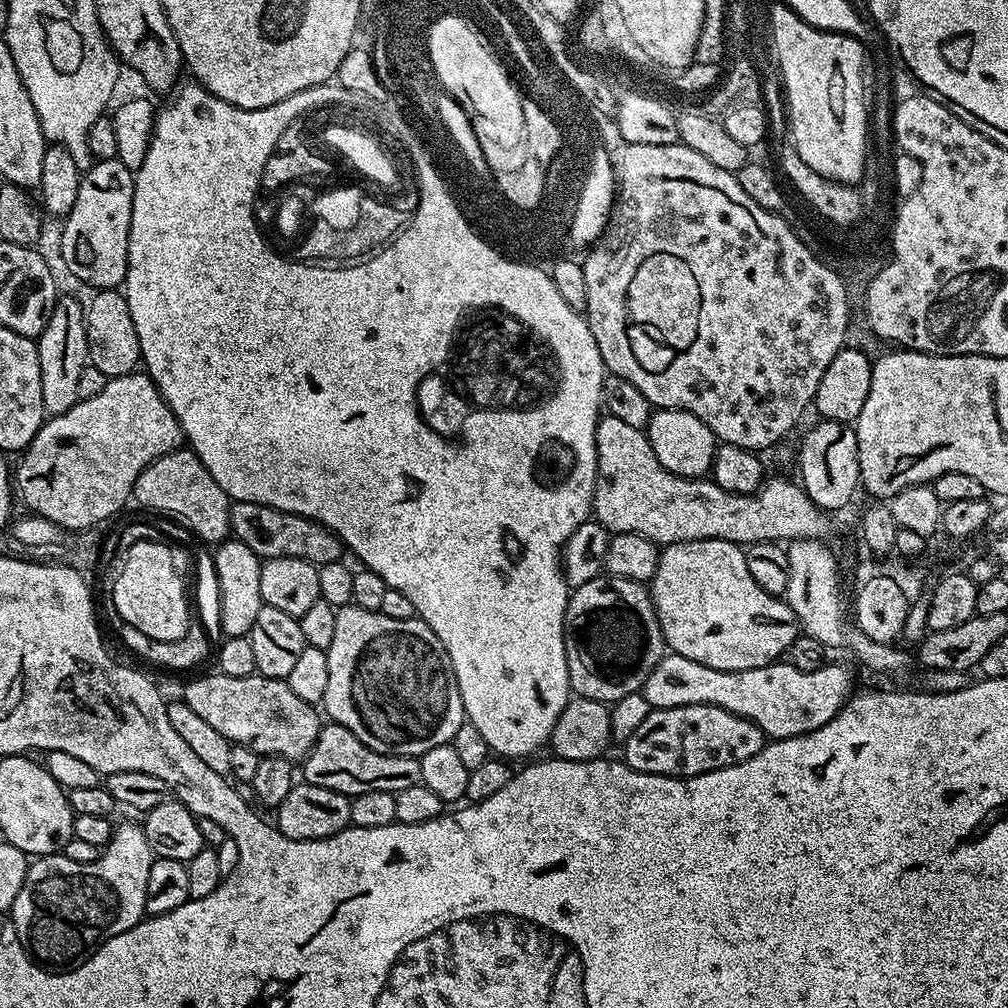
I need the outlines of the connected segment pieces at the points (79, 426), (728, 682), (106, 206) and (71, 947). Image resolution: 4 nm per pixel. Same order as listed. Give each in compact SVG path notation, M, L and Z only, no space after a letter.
M143 370L135 372L127 372L125 376L114 376L108 381L108 385L102 390L102 394L94 394L94 398L86 398L85 400L77 400L75 406L70 410L66 410L62 414L52 416L45 419L44 425L36 431L36 437L23 449L22 455L19 457L20 469L15 469L14 484L24 495L24 500L29 504L31 511L38 516L44 516L50 522L60 525L61 529L68 528L88 528L84 530L92 530L95 524L100 524L103 520L108 520L124 503L130 500L133 495L135 480L147 467L151 466L156 459L162 458L167 452L172 452L178 448L181 443L182 433L178 418L170 410L168 403L162 398L162 394L158 390L158 386L154 383L148 373Z
M669 651L658 666L650 670L650 678L646 678L642 691L646 702L650 702L654 710L713 704L758 725L765 737L785 740L818 730L818 726L826 726L826 722L833 720L843 708L853 688L851 674L840 664L795 668L784 663L767 664L741 672L723 672Z
M118 159L98 160L83 173L78 199L63 217L60 256L64 264L92 290L116 290L128 273L128 243L132 225L134 174Z
M128 824L125 828L117 827L112 834L112 841L101 851L94 862L70 862L63 854L42 856L33 859L28 866L26 882L14 906L10 910L12 925L22 942L24 951L33 960L52 970L67 970L85 964L110 938L130 930L135 924L145 919L146 881L150 879L150 866L154 853L148 844L143 827Z

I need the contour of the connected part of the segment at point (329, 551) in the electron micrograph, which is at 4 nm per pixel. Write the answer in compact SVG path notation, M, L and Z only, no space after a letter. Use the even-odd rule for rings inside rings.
M241 500L235 501L229 512L231 535L241 540L246 546L250 546L250 550L254 550L254 554L264 560L302 558L306 562L319 566L345 559L344 543L329 528L322 526L316 520Z

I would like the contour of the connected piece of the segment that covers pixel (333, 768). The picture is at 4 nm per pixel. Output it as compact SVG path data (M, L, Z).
M325 723L308 755L302 761L304 767L303 783L322 786L326 790L334 790L349 798L358 794L367 794L370 790L386 790L401 792L410 786L420 783L422 770L419 759L415 756L395 756L394 754L378 754L378 750L370 750L346 726Z

